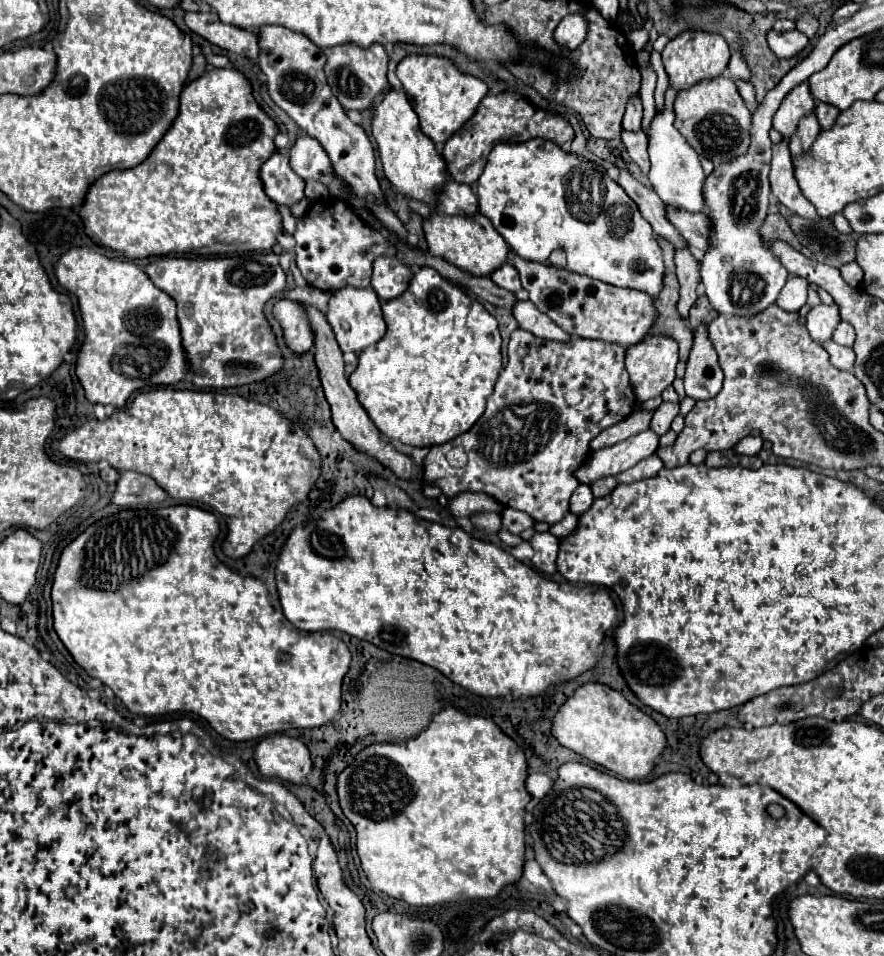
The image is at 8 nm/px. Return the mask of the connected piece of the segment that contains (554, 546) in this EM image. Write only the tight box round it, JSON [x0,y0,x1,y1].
[529,532,559,574]

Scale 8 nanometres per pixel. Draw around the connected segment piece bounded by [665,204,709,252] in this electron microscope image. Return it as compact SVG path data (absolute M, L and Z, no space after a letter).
M665 204L667 220L679 230L679 234L687 240L689 248L697 252L705 252L705 246L709 246L709 218L705 214L693 214L685 212L675 206Z

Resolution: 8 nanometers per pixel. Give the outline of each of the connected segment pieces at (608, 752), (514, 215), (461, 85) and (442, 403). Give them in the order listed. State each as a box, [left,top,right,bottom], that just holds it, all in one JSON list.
[[551,682,665,780],[477,138,665,298],[397,54,487,150],[349,268,503,448]]

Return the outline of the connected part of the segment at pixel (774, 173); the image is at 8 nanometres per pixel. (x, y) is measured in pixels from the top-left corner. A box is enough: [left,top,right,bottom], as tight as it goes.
[771,138,817,218]

